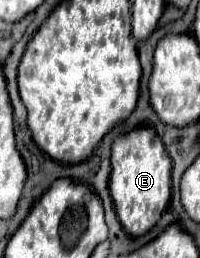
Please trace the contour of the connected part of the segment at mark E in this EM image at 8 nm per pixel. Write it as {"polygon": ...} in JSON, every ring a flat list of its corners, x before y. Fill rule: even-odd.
{"polygon":[[136,128,112,144,110,194,118,220,130,236,144,236,162,216,170,202,170,156,154,128]]}

